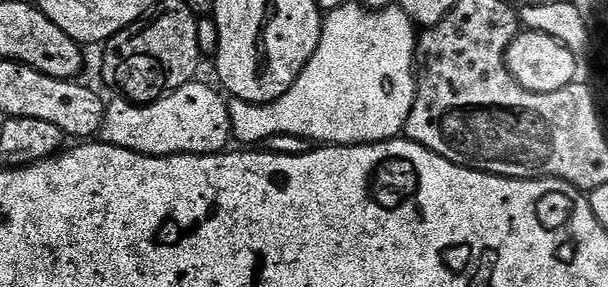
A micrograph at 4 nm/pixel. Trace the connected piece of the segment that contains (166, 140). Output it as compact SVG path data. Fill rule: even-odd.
M192 82L176 92L154 100L151 104L136 104L125 98L115 98L106 105L100 128L100 141L146 156L211 156L232 143L228 101L222 91L214 92L207 84Z

